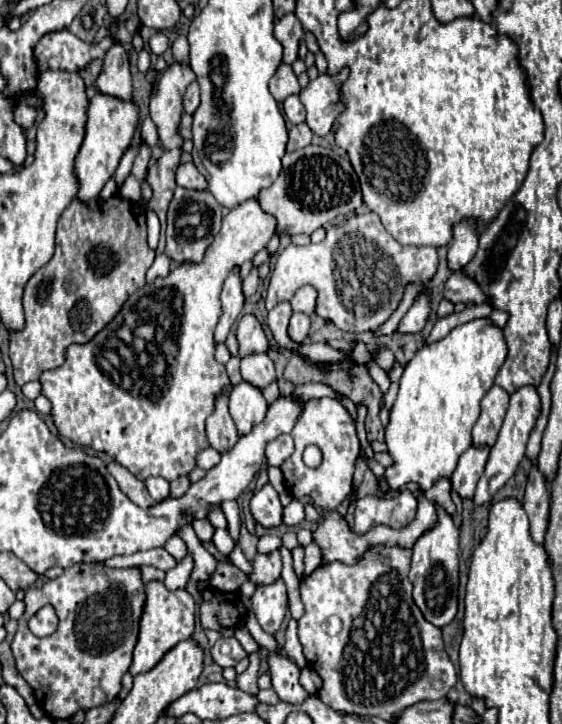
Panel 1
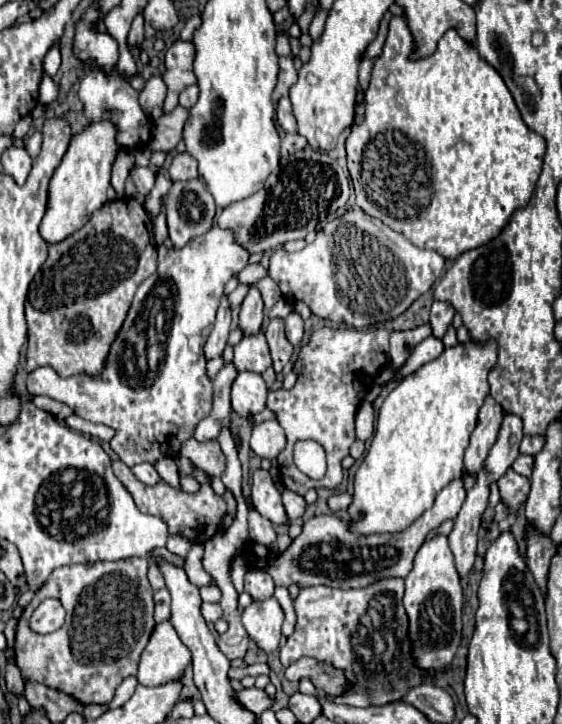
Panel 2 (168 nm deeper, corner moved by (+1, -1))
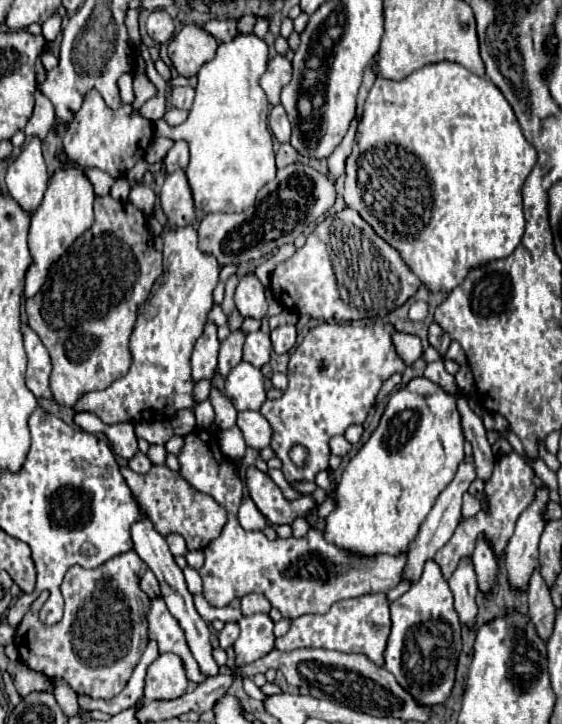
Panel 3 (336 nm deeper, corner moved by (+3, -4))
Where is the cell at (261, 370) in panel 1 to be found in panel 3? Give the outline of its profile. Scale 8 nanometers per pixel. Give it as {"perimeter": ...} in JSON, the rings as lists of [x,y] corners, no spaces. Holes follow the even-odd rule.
{"perimeter":[[[255,331],[255,333],[249,333],[249,335],[245,337],[243,361],[247,361],[247,363],[251,363],[253,367],[261,369],[265,363],[269,363],[271,353],[273,353],[273,345],[271,345],[271,339],[269,339],[267,333]]]}

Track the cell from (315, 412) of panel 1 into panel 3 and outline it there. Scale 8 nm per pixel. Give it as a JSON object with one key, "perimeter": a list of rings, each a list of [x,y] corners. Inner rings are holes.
{"perimeter":[[[375,323],[365,327],[351,325],[317,325],[289,359],[289,387],[281,399],[267,399],[261,415],[273,427],[271,447],[281,459],[283,475],[289,483],[315,481],[319,471],[329,469],[329,439],[343,435],[351,423],[363,423],[381,383],[393,373],[403,373],[405,363],[393,349],[393,325]],[[301,443],[309,449],[307,467],[297,469],[289,459],[291,445]]]}

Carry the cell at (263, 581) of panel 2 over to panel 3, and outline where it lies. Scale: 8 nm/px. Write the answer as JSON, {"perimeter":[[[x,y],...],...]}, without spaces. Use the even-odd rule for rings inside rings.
{"perimeter":[[[249,593],[249,595],[245,595],[241,599],[241,611],[243,611],[243,615],[269,613],[271,611],[271,603],[261,593]]]}

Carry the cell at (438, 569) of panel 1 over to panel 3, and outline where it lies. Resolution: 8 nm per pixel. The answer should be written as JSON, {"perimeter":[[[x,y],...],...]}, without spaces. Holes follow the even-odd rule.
{"perimeter":[[[433,559],[425,563],[421,579],[413,583],[405,595],[391,603],[391,623],[393,627],[389,635],[389,647],[385,649],[385,669],[391,671],[401,687],[405,687],[419,703],[443,703],[449,697],[455,681],[455,665],[461,653],[461,621],[453,605],[453,593],[449,589],[449,583],[445,581],[441,567]]]}

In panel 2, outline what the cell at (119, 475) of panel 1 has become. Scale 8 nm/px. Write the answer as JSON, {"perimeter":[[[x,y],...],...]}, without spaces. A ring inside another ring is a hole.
{"perimeter":[[[121,460],[113,462],[113,472],[125,484],[125,488],[133,494],[137,508],[141,512],[145,512],[145,514],[159,516],[167,524],[169,534],[185,536],[193,544],[205,544],[207,540],[211,540],[223,528],[221,524],[223,524],[225,514],[227,514],[227,504],[225,504],[225,500],[221,496],[217,496],[213,492],[213,488],[209,484],[203,484],[199,488],[199,492],[195,492],[195,494],[189,494],[189,492],[185,492],[181,488],[173,488],[165,480],[159,480],[159,484],[147,486],[141,480],[137,480],[133,476],[131,468],[127,464],[123,464]]]}

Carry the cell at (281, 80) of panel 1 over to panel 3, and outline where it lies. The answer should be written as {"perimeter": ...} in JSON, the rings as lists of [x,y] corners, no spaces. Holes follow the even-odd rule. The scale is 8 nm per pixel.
{"perimeter":[[[277,55],[269,61],[269,67],[267,67],[267,71],[265,71],[265,75],[261,77],[259,83],[261,83],[271,105],[279,103],[279,91],[281,91],[281,87],[285,87],[289,83],[291,75],[293,75],[291,63],[285,57]]]}

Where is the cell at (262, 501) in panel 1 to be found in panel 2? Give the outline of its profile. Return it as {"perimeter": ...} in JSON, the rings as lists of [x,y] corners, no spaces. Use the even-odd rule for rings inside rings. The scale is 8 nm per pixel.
{"perimeter":[[[255,470],[251,476],[251,500],[255,510],[273,524],[285,524],[287,514],[281,502],[281,492],[275,488],[267,470]]]}

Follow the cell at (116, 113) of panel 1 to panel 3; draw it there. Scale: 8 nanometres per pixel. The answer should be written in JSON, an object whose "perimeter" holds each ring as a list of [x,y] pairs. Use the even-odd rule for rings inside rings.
{"perimeter":[[[63,167],[51,175],[45,197],[31,217],[29,249],[35,263],[27,271],[27,277],[25,277],[27,297],[39,291],[51,263],[55,263],[67,251],[67,247],[93,225],[93,201],[95,201],[93,185],[83,167]]]}

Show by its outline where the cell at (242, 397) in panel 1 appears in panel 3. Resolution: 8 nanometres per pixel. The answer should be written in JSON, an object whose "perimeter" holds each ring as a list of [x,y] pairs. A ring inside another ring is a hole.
{"perimeter":[[[241,361],[225,379],[225,395],[237,411],[259,411],[265,401],[261,371]]]}

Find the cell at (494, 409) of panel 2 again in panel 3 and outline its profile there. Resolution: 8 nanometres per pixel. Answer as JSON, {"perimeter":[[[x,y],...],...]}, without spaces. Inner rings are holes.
{"perimeter":[[[467,455],[467,457],[463,459],[463,463],[459,465],[453,481],[451,481],[451,483],[445,487],[445,491],[437,497],[437,503],[433,505],[433,511],[427,515],[427,519],[423,521],[423,525],[421,525],[415,541],[411,543],[411,547],[409,547],[409,561],[407,561],[403,579],[417,581],[419,575],[421,575],[421,571],[423,571],[423,563],[425,563],[427,559],[431,559],[431,557],[451,539],[451,535],[455,533],[455,529],[457,529],[457,525],[459,525],[459,519],[461,519],[461,497],[463,497],[463,493],[467,491],[467,487],[471,485],[473,479],[475,479],[475,459],[473,459],[473,455]]]}

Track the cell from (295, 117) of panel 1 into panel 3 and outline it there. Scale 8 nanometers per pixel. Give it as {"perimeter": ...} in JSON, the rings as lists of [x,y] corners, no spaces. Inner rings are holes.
{"perimeter":[[[275,105],[269,113],[269,127],[273,131],[273,135],[277,137],[279,143],[287,143],[291,139],[291,123],[287,119],[287,113],[283,109],[283,105]]]}

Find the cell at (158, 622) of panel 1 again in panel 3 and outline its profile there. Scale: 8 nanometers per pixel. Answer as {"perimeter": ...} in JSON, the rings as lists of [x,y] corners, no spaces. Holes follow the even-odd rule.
{"perimeter":[[[163,653],[147,669],[145,675],[145,701],[155,699],[175,699],[185,693],[189,679],[185,675],[185,665],[179,655]]]}

